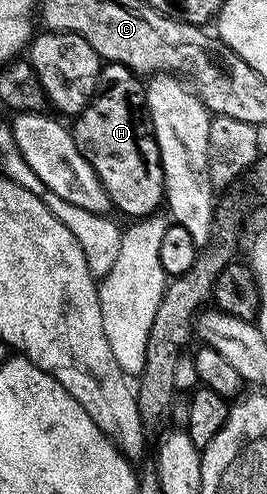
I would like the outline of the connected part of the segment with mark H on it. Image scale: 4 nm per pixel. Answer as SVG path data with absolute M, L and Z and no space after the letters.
M105 63L100 69L103 87L75 117L70 128L82 158L94 166L106 194L112 199L112 208L125 212L128 218L153 215L159 209L156 207L164 204L162 158L148 118L146 88L140 80L126 66Z

